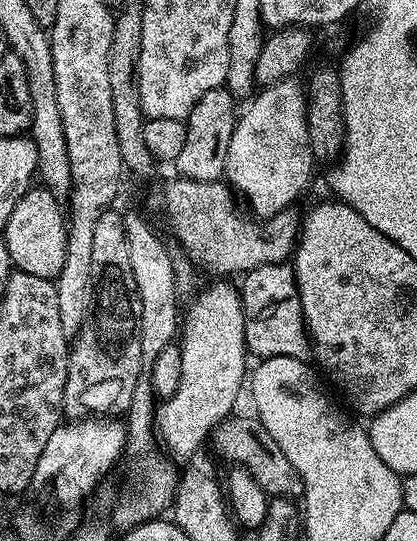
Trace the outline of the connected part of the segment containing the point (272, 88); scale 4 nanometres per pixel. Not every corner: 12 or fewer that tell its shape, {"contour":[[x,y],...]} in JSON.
{"contour":[[295,78],[239,112],[224,179],[261,220],[312,179],[308,96]]}

